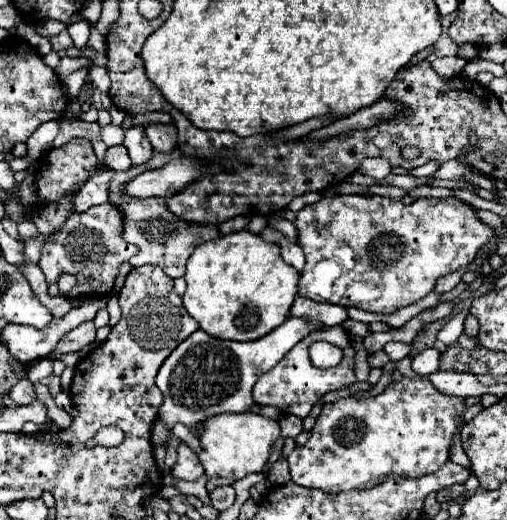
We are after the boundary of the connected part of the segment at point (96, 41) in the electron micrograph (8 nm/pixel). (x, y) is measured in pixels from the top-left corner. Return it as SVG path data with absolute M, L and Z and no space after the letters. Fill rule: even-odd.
M90 23L90 39L86 47L92 47L98 53L106 53L106 39L94 29L94 23Z

